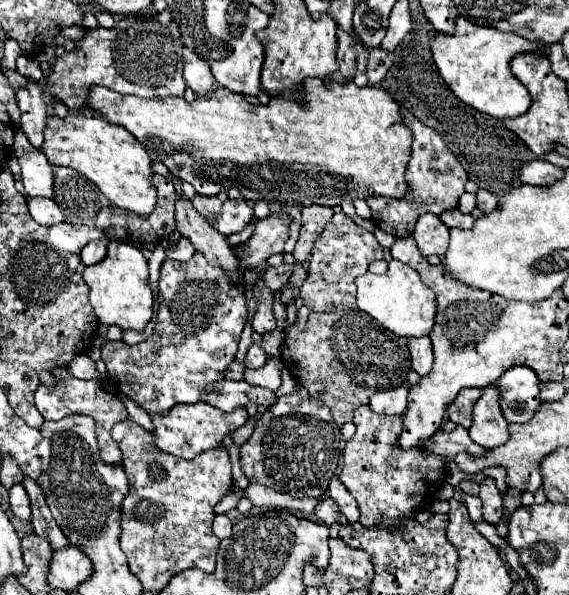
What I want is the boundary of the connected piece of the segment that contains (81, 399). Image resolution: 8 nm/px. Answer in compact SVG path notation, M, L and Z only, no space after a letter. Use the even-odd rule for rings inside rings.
M54 368L52 374L56 378L56 386L46 388L46 386L40 384L38 390L36 390L36 408L40 410L44 420L60 420L60 418L64 418L68 414L88 414L88 416L92 416L94 424L96 424L96 438L98 438L100 458L106 464L122 462L122 452L120 452L118 444L110 438L110 430L112 430L112 426L116 422L128 418L124 402L118 396L104 392L98 380L78 380L66 368Z

